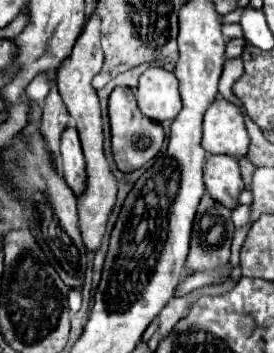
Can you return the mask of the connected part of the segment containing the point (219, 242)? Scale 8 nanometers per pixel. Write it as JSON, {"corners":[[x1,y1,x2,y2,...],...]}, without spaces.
{"corners":[[208,194,202,196,202,202,198,206,198,214,192,228,192,240,190,240,190,254,186,260,186,268,192,272,204,272,204,270,220,270,230,260,230,240,234,236,234,224,230,218,230,210,218,202,214,202]]}

